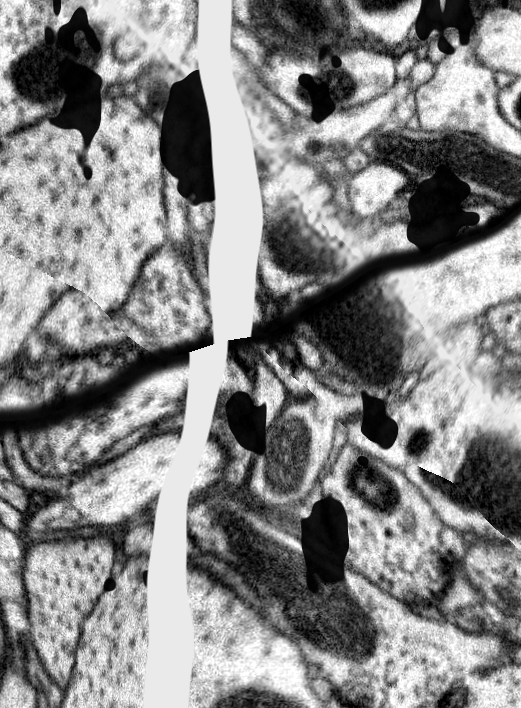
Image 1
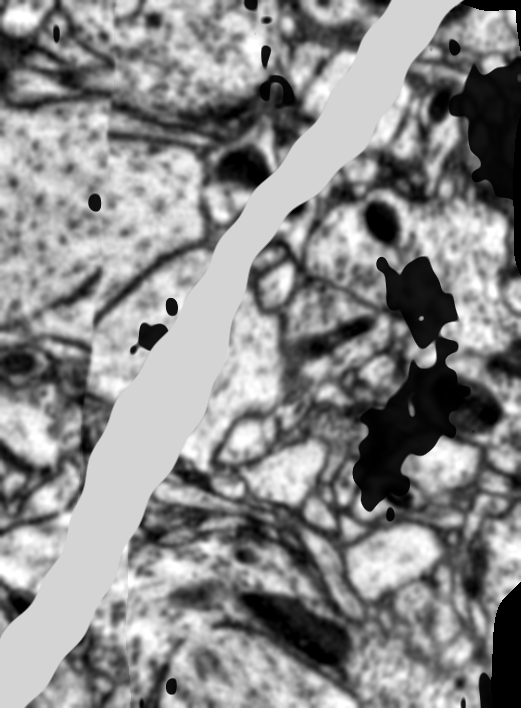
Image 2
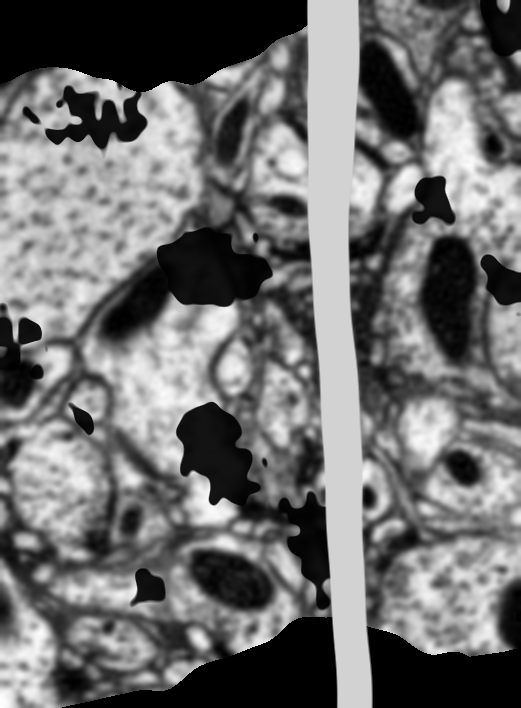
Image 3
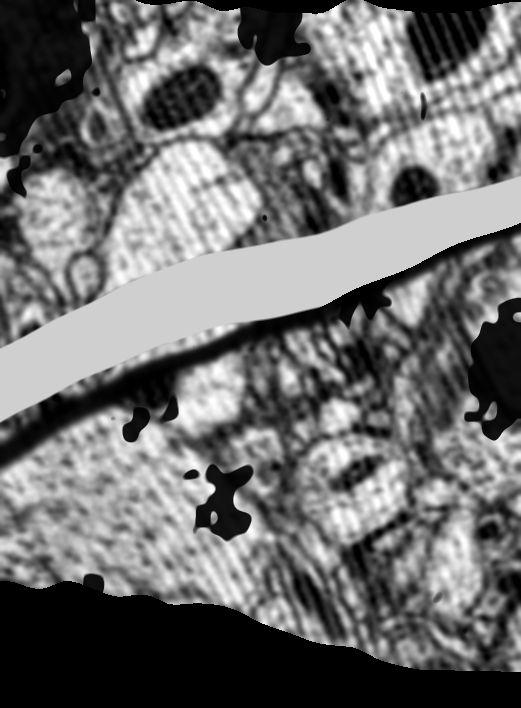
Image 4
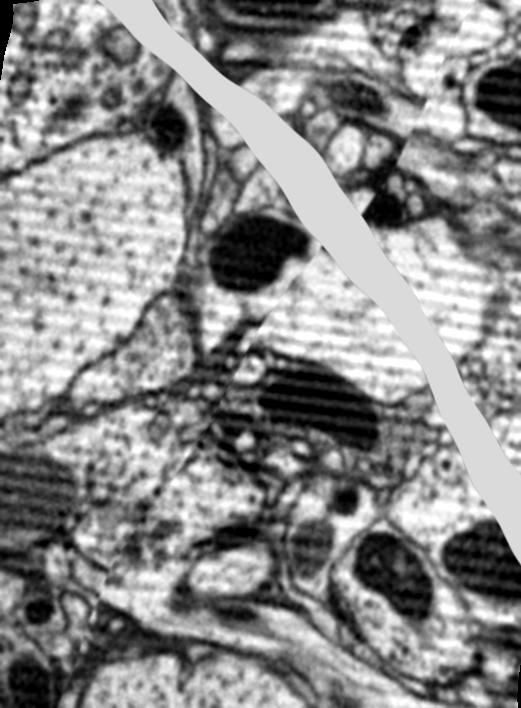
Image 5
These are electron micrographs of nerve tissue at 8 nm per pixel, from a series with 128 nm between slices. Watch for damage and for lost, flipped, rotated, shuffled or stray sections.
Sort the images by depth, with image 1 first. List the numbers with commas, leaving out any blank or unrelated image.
1, 5, 4, 3, 2

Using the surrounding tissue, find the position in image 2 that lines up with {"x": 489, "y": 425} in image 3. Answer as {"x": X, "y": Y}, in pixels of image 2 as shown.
{"x": 368, "y": 653}

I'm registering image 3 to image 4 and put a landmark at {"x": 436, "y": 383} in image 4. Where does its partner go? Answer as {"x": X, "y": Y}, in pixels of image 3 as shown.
{"x": 443, "y": 294}

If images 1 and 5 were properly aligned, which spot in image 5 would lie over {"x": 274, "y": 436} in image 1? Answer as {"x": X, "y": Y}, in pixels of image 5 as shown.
{"x": 291, "y": 538}

